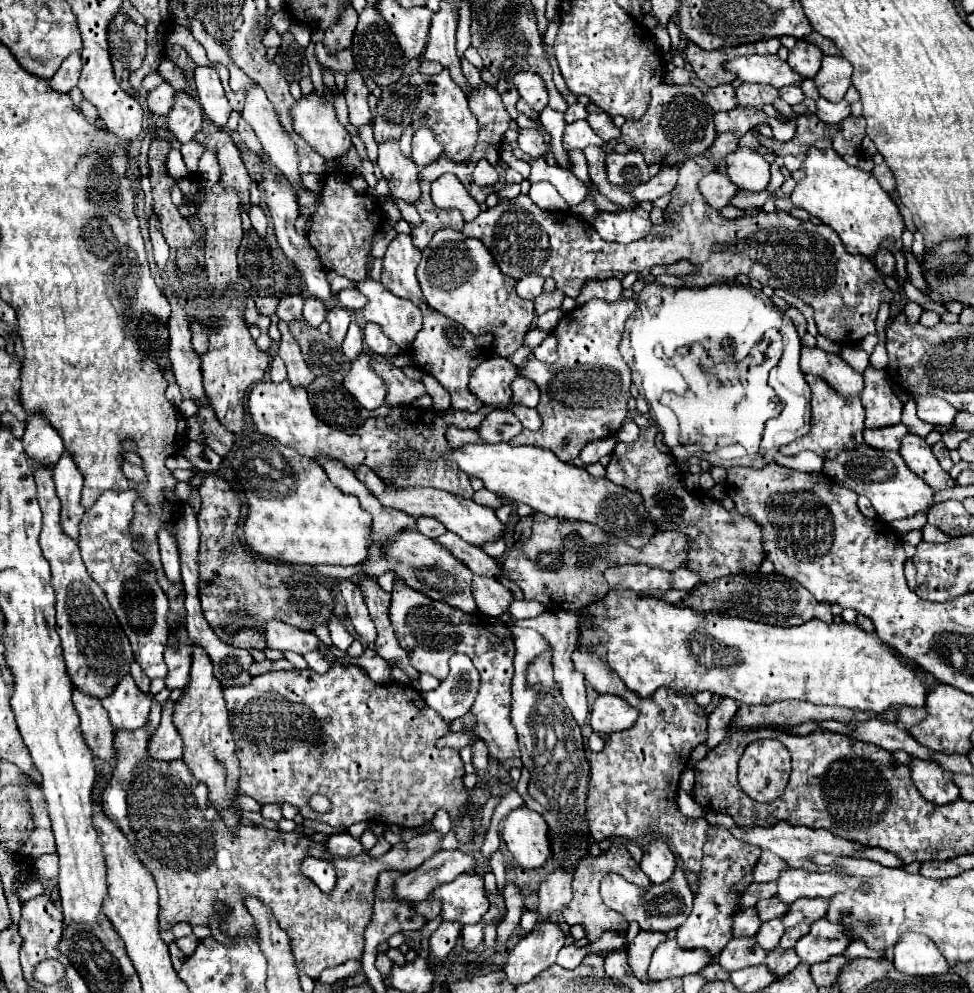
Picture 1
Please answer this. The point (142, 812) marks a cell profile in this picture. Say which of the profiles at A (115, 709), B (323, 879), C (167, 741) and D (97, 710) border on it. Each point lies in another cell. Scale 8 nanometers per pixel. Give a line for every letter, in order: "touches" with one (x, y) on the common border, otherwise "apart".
A: touches (143, 726)
B: touches (312, 879)
C: touches (150, 739)
D: touches (114, 743)

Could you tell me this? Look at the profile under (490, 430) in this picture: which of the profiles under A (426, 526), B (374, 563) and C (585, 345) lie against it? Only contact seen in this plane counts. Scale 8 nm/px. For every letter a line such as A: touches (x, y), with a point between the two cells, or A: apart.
A: apart
B: apart
C: touches (516, 435)

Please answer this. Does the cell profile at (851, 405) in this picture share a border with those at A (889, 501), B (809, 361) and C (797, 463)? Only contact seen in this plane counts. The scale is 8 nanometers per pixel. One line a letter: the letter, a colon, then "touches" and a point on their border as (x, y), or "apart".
A: touches (843, 452)
B: touches (831, 385)
C: touches (801, 451)

